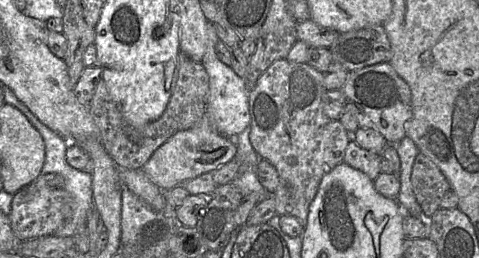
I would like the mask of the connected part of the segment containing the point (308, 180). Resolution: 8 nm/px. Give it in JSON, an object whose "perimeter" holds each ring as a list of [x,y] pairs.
{"perimeter":[[[285,59],[275,61],[258,79],[255,87],[249,92],[249,106],[251,117],[250,141],[260,158],[268,160],[278,171],[279,184],[274,192],[276,201],[276,211],[279,215],[291,215],[296,217],[303,226],[307,224],[310,204],[317,194],[319,184],[325,174],[330,172],[335,166],[344,161],[346,148],[353,136],[346,130],[340,120],[332,120],[323,112],[322,95],[326,91],[323,84],[323,74],[308,63],[293,63]]]}

